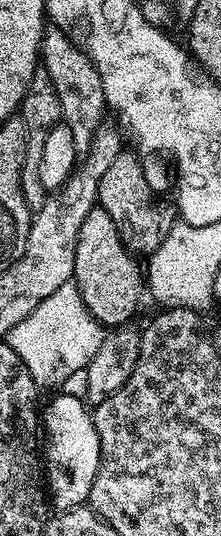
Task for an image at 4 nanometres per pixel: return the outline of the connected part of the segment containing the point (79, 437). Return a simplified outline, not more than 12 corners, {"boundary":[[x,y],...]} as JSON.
{"boundary":[[88,403],[41,410],[45,486],[60,511],[90,499],[99,437]]}

